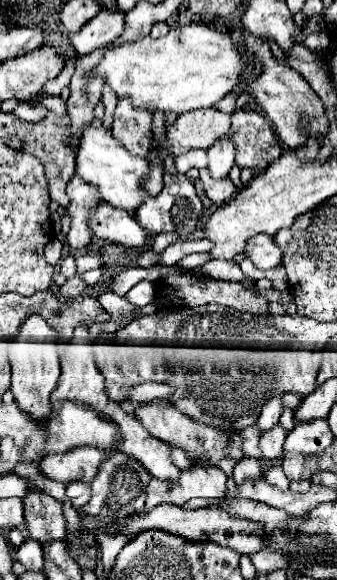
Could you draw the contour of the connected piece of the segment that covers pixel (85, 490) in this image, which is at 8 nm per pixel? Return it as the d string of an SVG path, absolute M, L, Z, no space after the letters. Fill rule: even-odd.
M68 484L66 496L70 498L70 504L74 508L80 508L90 500L90 486L88 484Z

